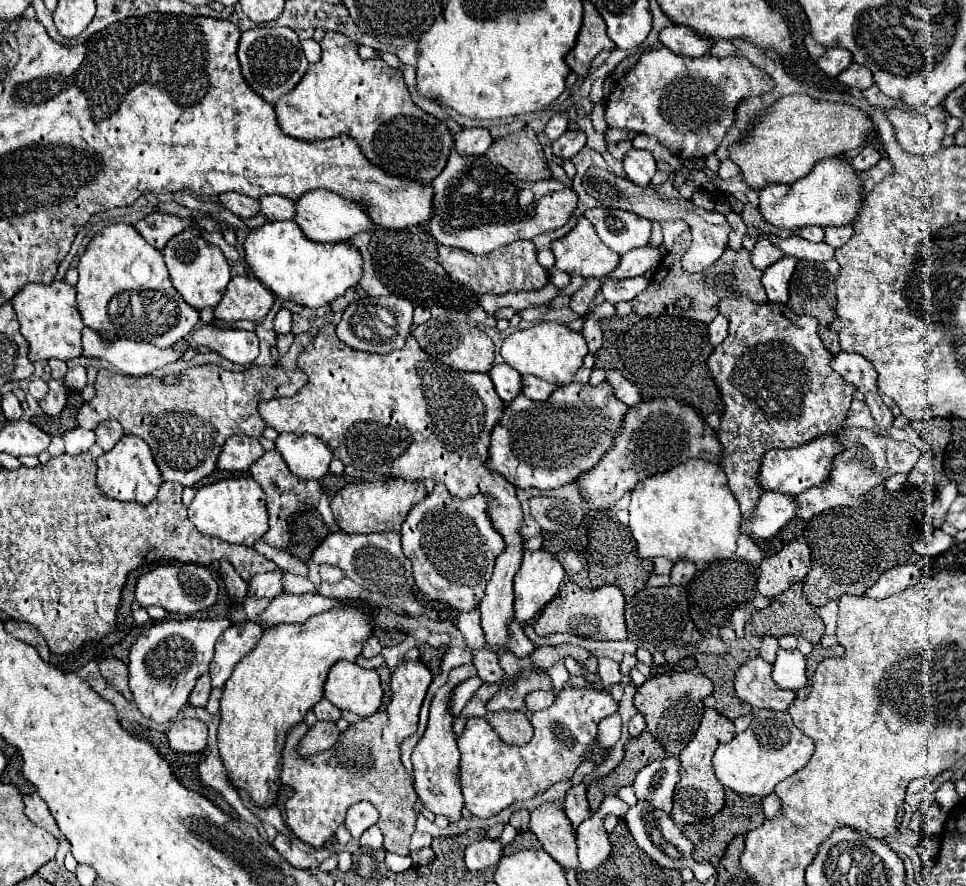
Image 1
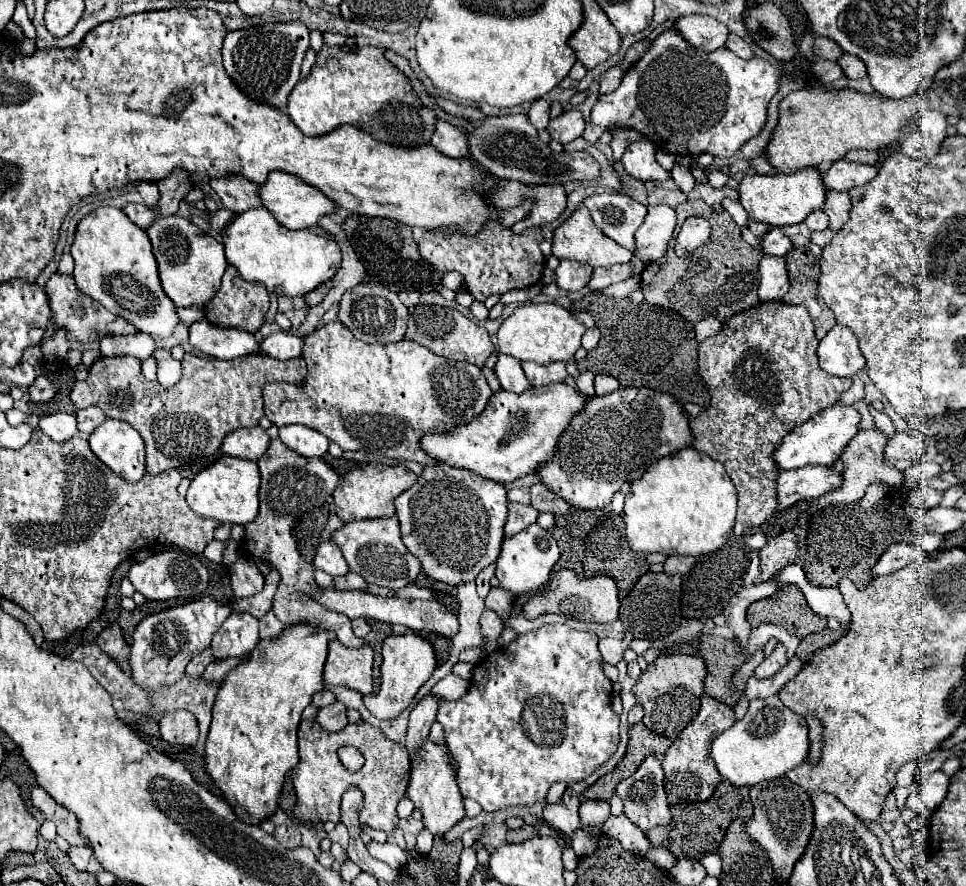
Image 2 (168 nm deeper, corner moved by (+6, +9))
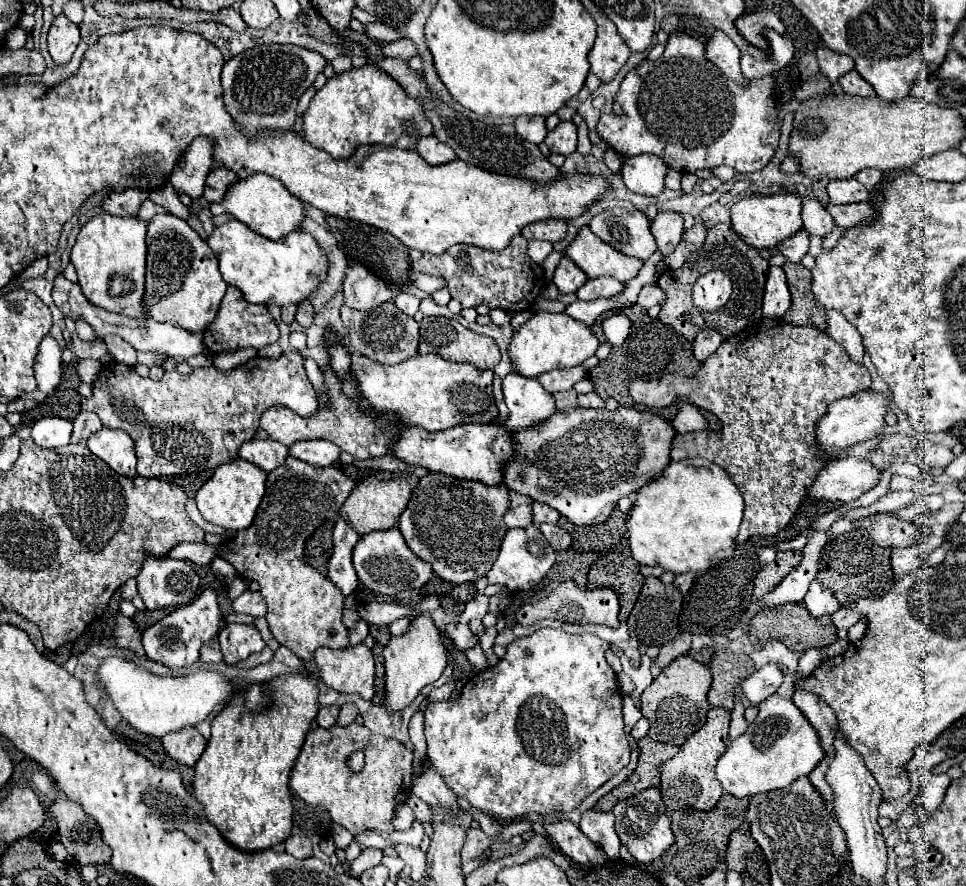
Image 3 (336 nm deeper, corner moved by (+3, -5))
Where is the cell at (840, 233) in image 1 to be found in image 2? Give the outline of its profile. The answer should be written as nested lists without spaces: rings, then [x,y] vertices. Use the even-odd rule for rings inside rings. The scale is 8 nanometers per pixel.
[[[825,190],[825,206],[823,212],[829,216],[829,228],[839,232],[843,224],[849,218],[849,208],[851,200],[847,192],[835,192],[835,190]]]

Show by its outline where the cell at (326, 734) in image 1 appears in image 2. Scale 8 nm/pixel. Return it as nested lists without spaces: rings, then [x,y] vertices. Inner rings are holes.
[[[333,702],[333,704],[325,706],[325,708],[321,708],[317,712],[315,720],[329,732],[343,730],[343,726],[347,724],[347,706],[343,702]]]

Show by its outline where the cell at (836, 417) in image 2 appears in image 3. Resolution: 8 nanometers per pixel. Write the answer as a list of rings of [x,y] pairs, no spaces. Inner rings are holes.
[[[870,390],[856,392],[850,398],[842,398],[830,404],[828,412],[818,420],[816,426],[816,444],[828,454],[828,458],[838,458],[842,450],[848,450],[854,444],[876,438],[884,428],[884,416],[888,412],[888,398]]]

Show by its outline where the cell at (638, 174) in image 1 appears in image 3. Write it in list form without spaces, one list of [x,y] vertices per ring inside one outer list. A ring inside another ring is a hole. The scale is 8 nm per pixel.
[[[652,154],[626,158],[622,164],[622,180],[628,190],[644,196],[658,196],[664,190],[664,176],[668,166]]]

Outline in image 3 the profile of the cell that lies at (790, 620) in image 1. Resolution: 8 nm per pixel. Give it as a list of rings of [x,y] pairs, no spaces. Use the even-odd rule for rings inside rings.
[[[786,604],[774,610],[760,612],[750,622],[750,642],[760,648],[766,640],[782,640],[794,652],[806,652],[810,648],[822,648],[836,642],[836,626],[830,618],[814,618],[802,604]]]

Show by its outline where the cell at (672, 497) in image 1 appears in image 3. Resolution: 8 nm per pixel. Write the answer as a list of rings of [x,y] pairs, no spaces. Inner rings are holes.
[[[690,458],[670,462],[660,478],[638,490],[628,514],[630,550],[642,566],[662,566],[674,574],[702,572],[731,556],[742,522],[742,494],[716,464]]]

